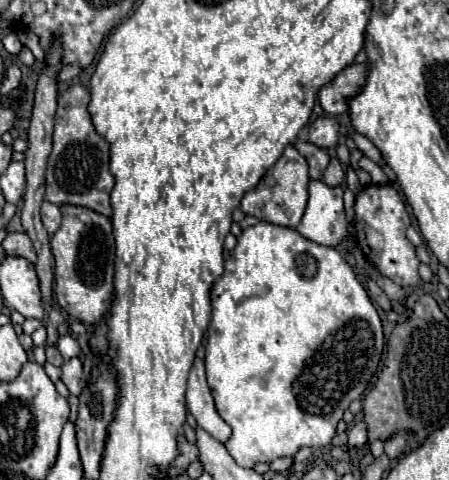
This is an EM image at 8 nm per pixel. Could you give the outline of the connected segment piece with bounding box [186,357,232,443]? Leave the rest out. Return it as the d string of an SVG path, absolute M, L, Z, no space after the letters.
M196 357L194 367L192 367L190 375L188 375L186 403L188 403L190 413L194 415L194 419L198 421L198 425L206 433L210 433L220 443L228 441L232 431L228 429L228 425L224 425L224 421L220 421L220 415L216 413L214 401L212 401L212 393L208 389L206 375L204 375L204 361L198 359L198 357Z

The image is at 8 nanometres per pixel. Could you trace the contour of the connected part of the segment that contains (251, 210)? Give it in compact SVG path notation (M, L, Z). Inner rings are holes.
M288 145L282 157L260 179L260 183L242 197L242 211L262 221L294 229L300 223L308 203L308 183L310 183L310 175L308 175L306 159L296 151L294 145Z

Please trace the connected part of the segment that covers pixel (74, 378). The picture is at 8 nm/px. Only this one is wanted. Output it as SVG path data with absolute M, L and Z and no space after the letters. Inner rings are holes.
M74 357L62 365L62 381L70 389L72 395L80 395L82 387L87 383L87 378L82 361L78 357Z

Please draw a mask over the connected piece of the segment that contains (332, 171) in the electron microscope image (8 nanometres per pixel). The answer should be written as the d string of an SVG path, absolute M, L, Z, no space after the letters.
M332 159L330 165L328 165L328 169L324 171L322 181L324 181L328 187L342 187L342 185L344 185L344 179L346 179L344 167L340 165L338 159Z

